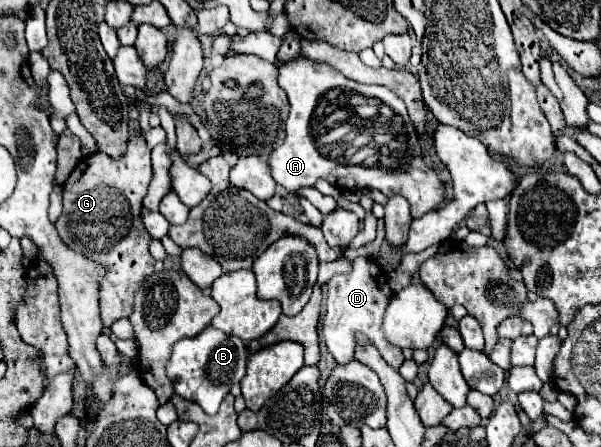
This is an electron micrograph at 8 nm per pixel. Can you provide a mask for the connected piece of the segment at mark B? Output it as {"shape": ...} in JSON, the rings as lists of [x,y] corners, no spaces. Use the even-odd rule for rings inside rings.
{"shape":[[[208,326],[198,336],[184,338],[174,346],[172,358],[166,370],[168,370],[168,378],[172,380],[176,394],[180,394],[186,400],[198,402],[206,414],[214,414],[222,398],[246,374],[246,362],[248,362],[248,350],[240,338],[228,336]]]}

